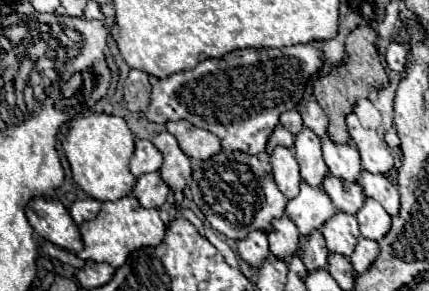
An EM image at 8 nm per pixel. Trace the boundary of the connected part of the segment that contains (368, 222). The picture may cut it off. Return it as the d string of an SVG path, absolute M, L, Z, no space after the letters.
M365 199L363 207L357 211L357 221L359 221L359 229L361 235L367 239L375 239L379 241L391 227L391 217L389 213L375 201L375 199Z

